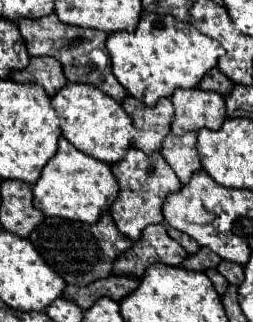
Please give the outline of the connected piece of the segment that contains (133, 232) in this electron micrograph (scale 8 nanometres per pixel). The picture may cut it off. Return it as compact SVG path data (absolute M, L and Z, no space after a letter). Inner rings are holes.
M130 147L128 155L120 163L112 165L112 173L120 183L120 193L114 205L110 207L110 213L116 219L116 227L132 241L138 241L144 227L164 221L162 205L170 193L182 189L182 183L160 153L146 155L136 147Z

